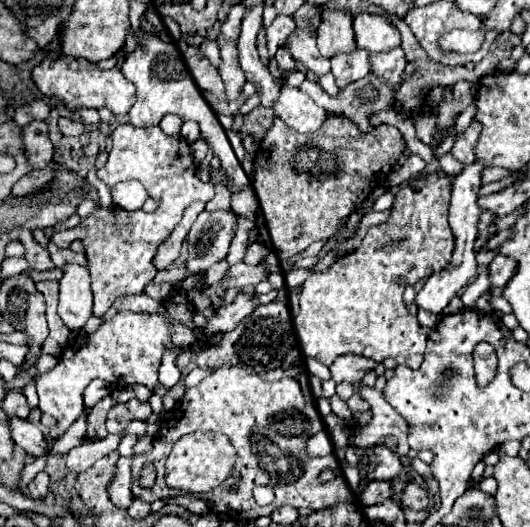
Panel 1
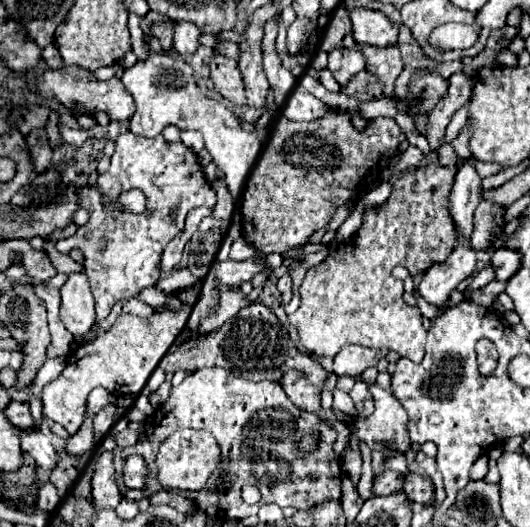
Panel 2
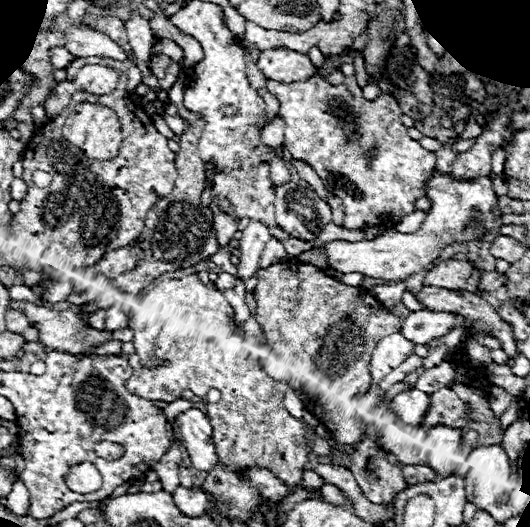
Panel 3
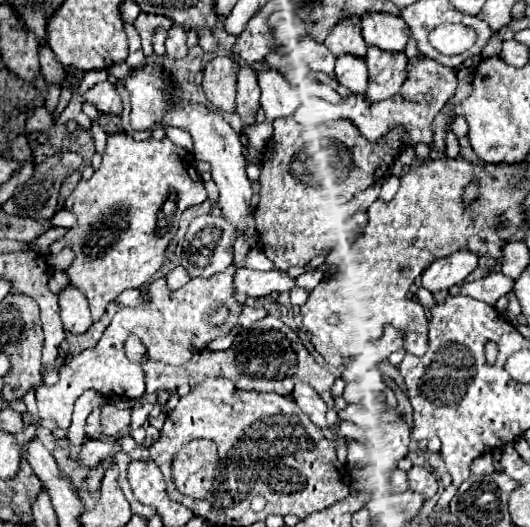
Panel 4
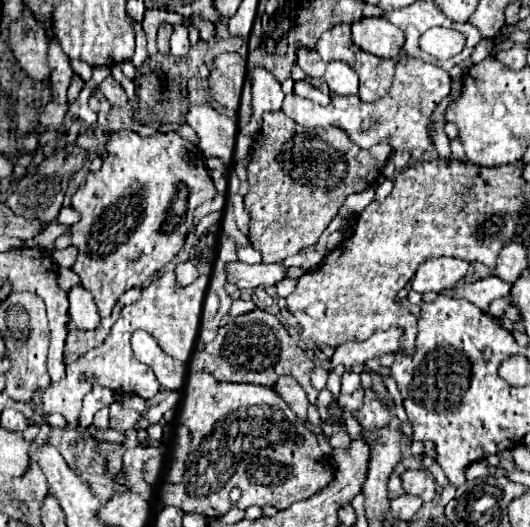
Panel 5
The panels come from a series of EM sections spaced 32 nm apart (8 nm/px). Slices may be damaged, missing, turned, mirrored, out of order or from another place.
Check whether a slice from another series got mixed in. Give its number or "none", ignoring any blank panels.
none

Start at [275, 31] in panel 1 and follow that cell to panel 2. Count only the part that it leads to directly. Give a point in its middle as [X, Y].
[297, 35]

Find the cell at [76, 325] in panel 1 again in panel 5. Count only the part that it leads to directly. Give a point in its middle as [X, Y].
[82, 310]

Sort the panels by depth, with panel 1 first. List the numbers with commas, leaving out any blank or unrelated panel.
1, 2, 3, 4, 5

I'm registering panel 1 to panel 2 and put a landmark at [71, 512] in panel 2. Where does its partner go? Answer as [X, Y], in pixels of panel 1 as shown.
[85, 517]

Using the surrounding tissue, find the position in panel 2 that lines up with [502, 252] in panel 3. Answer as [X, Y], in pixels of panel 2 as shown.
[192, 44]

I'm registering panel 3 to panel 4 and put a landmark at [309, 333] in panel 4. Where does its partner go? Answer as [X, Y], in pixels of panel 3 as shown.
[186, 282]

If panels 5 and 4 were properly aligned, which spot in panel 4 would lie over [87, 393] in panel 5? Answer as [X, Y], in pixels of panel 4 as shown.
[79, 397]

